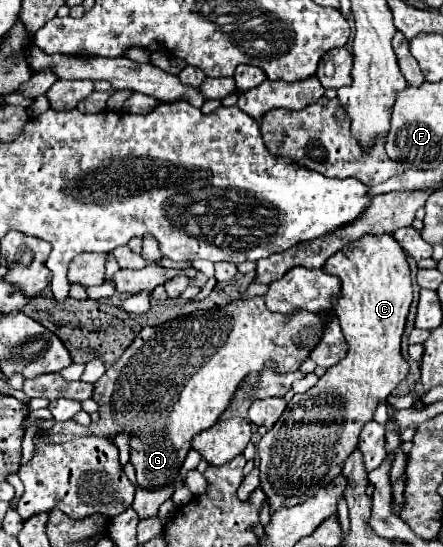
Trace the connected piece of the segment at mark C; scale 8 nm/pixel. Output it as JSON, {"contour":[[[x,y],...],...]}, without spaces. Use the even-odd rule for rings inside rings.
{"contour":[[[363,236],[357,242],[343,246],[335,252],[323,266],[327,274],[341,280],[341,294],[333,300],[335,314],[339,318],[345,340],[349,340],[349,354],[337,366],[329,368],[319,382],[305,394],[295,394],[287,404],[283,416],[259,442],[259,470],[261,470],[261,490],[269,498],[271,512],[283,508],[285,504],[301,504],[311,498],[321,486],[333,482],[345,464],[345,458],[357,448],[361,428],[373,418],[375,408],[397,388],[397,384],[407,376],[409,364],[401,356],[401,336],[405,320],[411,306],[411,272],[407,256],[393,236]]]}

